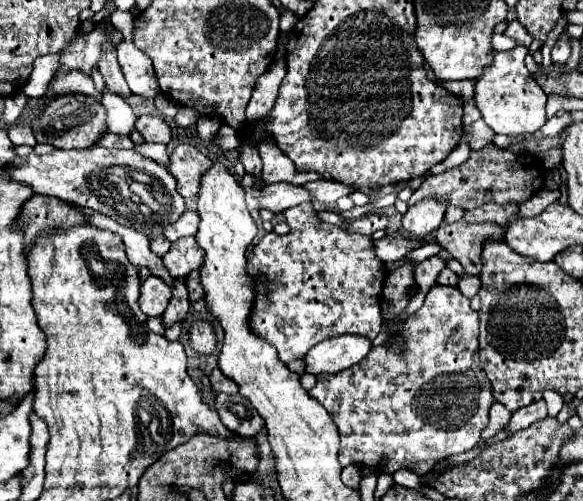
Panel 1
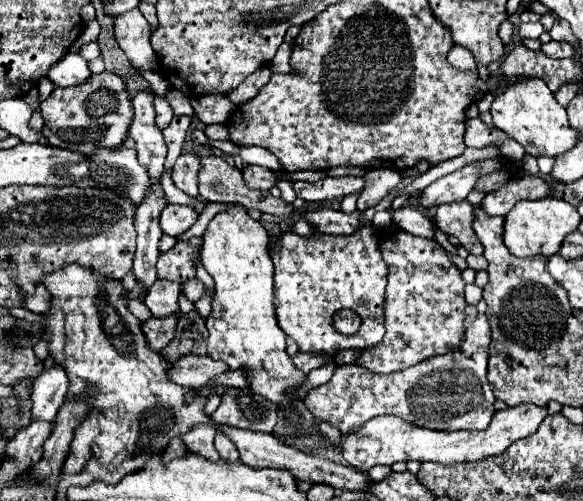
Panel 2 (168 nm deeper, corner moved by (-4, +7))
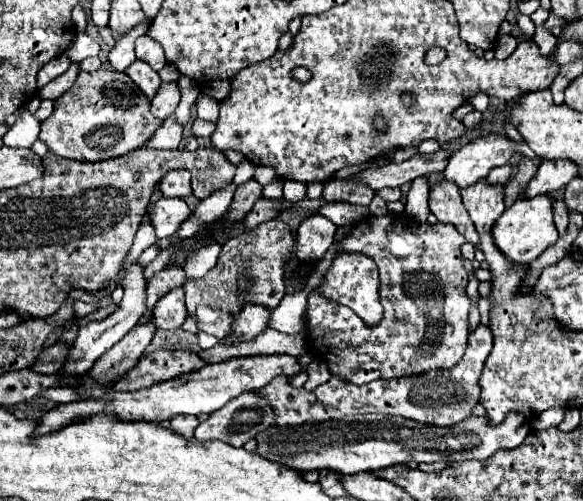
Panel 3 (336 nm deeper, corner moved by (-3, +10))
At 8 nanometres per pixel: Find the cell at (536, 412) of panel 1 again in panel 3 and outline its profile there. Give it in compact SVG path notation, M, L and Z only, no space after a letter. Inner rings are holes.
M507 413L507 421L503 425L487 425L485 417L471 417L453 427L429 427L405 417L391 415L351 415L343 419L329 419L325 423L303 423L297 427L269 427L257 435L257 453L269 461L277 461L295 471L321 471L333 469L339 473L365 473L375 469L385 469L391 465L407 465L407 463L435 463L435 461L469 461L469 459L489 459L499 449L513 449L523 443L523 439L531 433L531 423L523 421L519 413Z

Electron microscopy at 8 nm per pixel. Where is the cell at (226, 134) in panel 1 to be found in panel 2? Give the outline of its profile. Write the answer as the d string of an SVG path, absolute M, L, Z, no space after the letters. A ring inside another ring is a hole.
M210 124L204 132L210 140L228 140L228 130L224 128L224 124Z

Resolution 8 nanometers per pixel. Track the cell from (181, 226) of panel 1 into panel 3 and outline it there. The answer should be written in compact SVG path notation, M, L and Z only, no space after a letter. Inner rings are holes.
M161 197L151 207L151 223L155 227L155 233L159 239L171 237L183 221L191 217L191 209L183 199L165 199Z

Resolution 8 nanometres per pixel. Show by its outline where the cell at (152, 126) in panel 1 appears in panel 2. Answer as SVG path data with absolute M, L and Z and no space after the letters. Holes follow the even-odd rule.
M156 96L156 98L154 98L154 108L156 108L156 124L158 124L158 128L162 130L162 128L166 128L166 126L172 122L172 118L174 118L172 106L168 104L168 100L166 100L164 96Z

